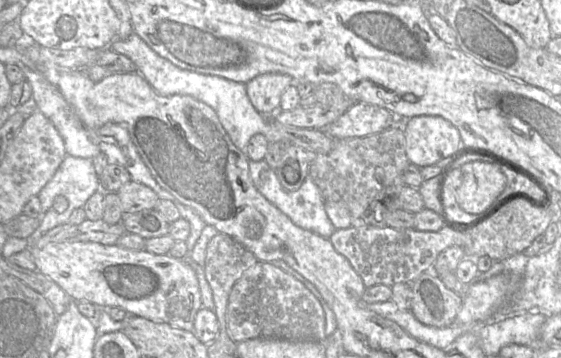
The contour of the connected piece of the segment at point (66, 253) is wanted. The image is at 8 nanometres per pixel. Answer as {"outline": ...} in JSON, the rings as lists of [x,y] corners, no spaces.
{"outline":[[[44,235],[32,245],[30,252],[37,271],[53,280],[75,301],[88,301],[97,307],[120,307],[133,316],[166,323],[192,333],[194,331],[195,316],[203,304],[197,275],[183,259],[96,242],[49,242]]]}

